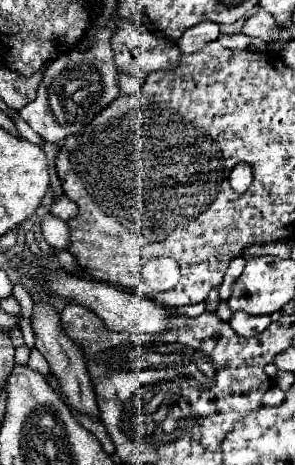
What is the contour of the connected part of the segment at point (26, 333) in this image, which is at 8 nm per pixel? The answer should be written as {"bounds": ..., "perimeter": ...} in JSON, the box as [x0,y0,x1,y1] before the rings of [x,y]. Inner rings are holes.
{"bounds":[19,315,35,349],"perimeter":[[[21,315],[19,316],[19,319],[24,343],[28,348],[33,349],[35,347],[35,334],[31,322]]]}

